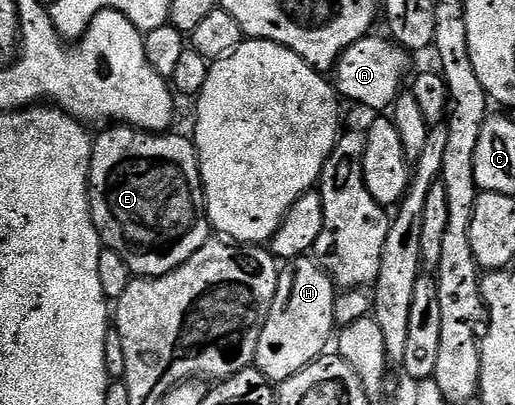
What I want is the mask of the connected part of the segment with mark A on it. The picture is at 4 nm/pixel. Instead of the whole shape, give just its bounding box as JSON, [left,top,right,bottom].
[335,33,411,113]

